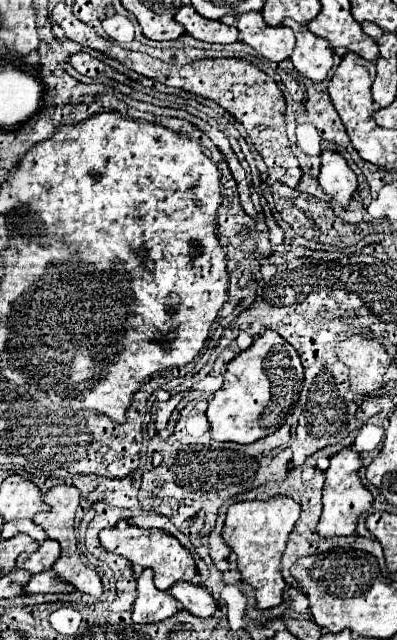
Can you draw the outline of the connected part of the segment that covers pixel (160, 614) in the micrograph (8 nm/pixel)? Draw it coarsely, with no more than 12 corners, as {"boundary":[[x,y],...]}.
{"boundary":[[152,573],[138,579],[134,623],[158,623],[172,617],[176,599],[158,591]]}

